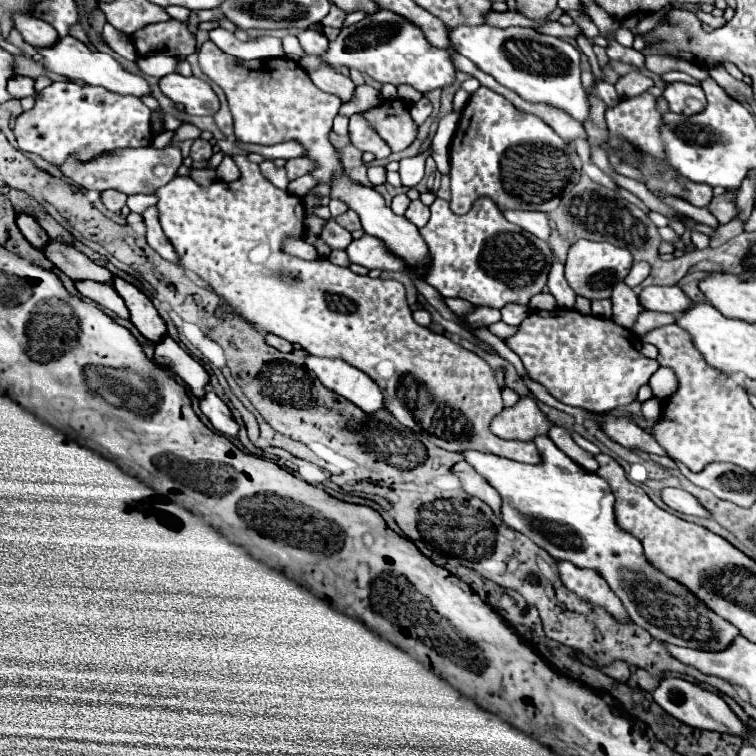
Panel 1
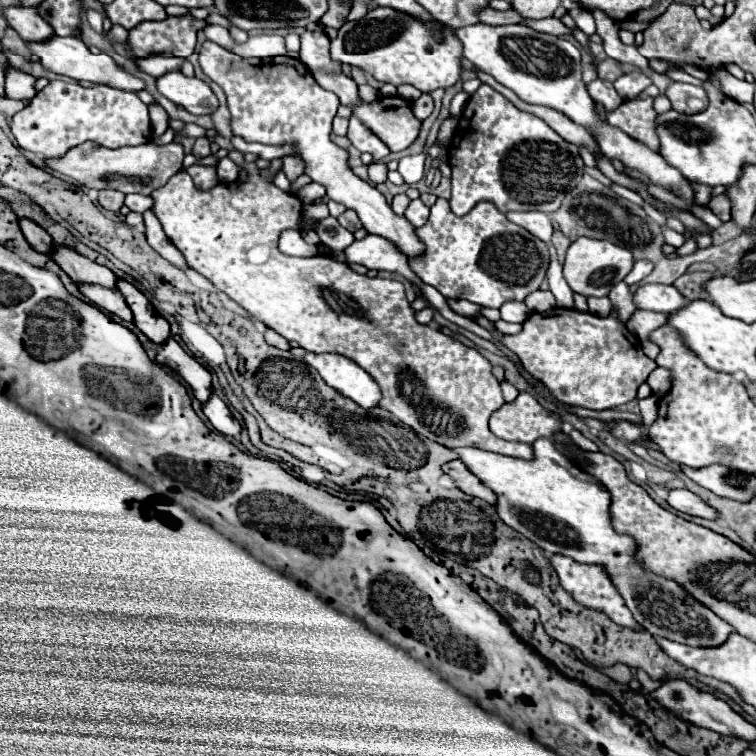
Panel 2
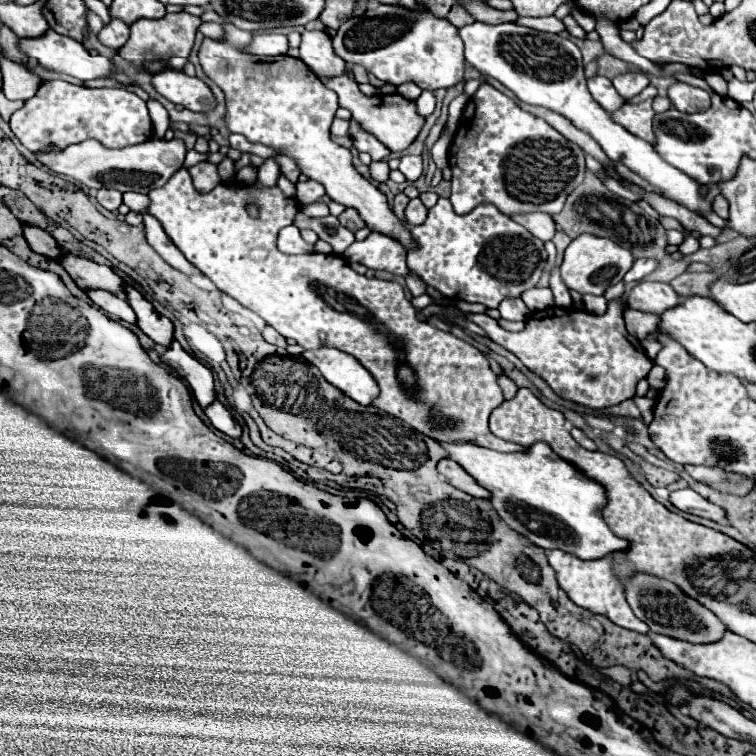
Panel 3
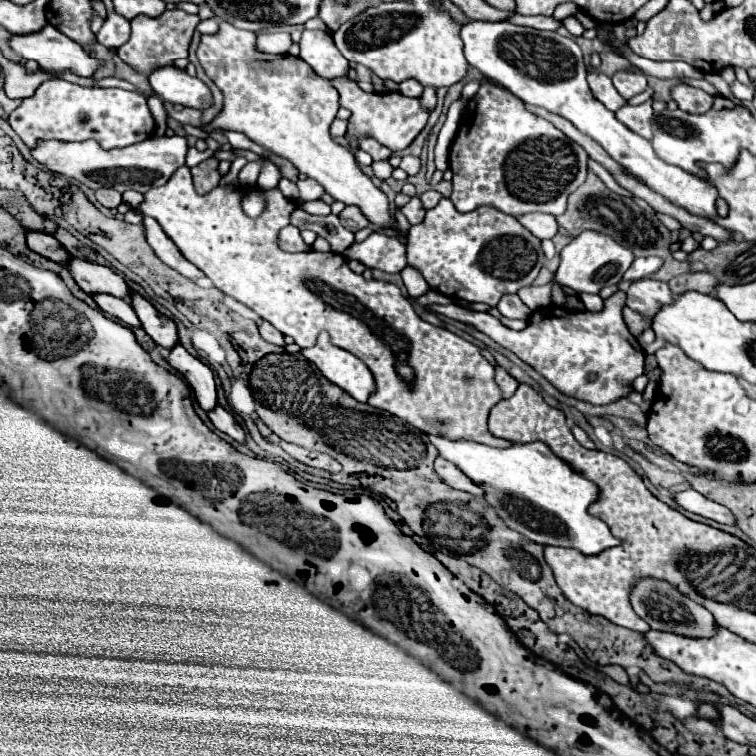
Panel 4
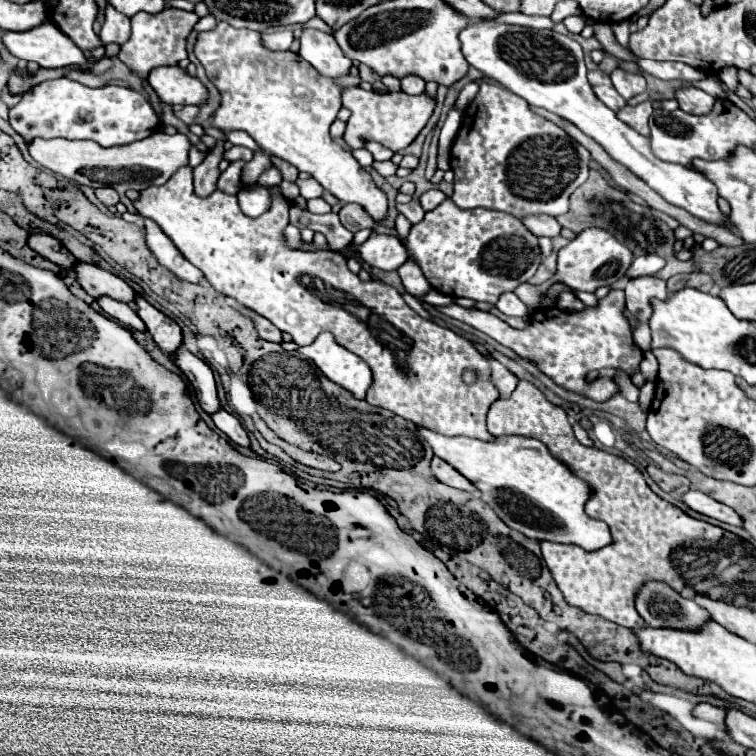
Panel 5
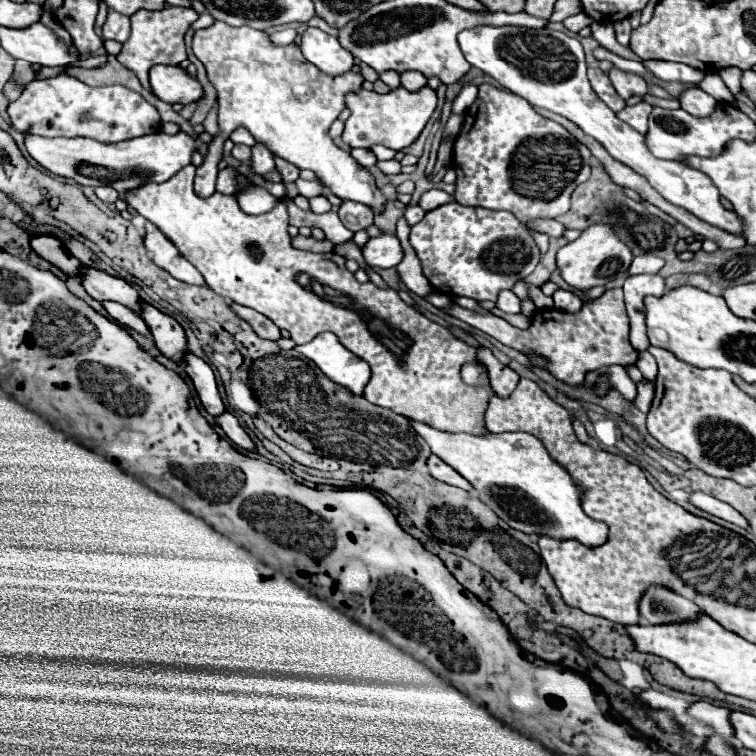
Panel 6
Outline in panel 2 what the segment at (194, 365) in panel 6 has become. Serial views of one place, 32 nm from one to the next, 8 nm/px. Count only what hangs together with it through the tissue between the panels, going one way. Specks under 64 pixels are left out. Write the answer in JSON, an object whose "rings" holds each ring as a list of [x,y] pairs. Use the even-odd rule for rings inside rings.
{"rings":[[[170,338],[166,344],[162,344],[162,350],[156,356],[158,364],[170,366],[182,380],[186,380],[194,392],[194,396],[200,400],[200,404],[208,402],[208,396],[212,396],[212,374],[208,368],[204,368],[194,356],[182,350],[182,346]]]}

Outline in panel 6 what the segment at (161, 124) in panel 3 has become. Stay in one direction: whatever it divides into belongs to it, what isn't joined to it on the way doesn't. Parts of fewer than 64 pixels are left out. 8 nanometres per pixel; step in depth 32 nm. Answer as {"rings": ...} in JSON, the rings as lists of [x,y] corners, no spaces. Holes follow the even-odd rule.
{"rings":[[[164,8],[164,10],[156,10],[156,12],[146,12],[146,10],[136,12],[130,18],[132,20],[132,34],[122,44],[122,50],[116,56],[116,60],[122,66],[136,72],[142,86],[152,92],[149,84],[150,68],[154,64],[180,64],[182,60],[186,60],[184,34],[186,34],[190,22],[194,22],[196,18],[198,18],[198,12],[194,8]]]}

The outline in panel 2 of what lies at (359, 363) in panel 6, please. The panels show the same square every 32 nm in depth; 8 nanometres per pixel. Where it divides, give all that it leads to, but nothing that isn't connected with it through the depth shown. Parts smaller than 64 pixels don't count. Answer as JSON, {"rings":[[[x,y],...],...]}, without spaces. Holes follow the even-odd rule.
{"rings":[[[306,352],[304,362],[320,372],[324,382],[332,388],[336,388],[346,398],[354,400],[362,408],[374,408],[380,400],[380,388],[378,384],[364,372],[364,368],[356,366],[346,356],[340,356],[336,352],[326,354],[312,354]]]}

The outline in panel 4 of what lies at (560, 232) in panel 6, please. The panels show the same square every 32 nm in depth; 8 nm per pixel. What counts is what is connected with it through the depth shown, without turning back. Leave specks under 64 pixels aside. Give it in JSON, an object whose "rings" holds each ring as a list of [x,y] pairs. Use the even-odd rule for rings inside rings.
{"rings":[[[524,214],[518,218],[536,238],[554,238],[558,234],[558,222],[550,214]]]}

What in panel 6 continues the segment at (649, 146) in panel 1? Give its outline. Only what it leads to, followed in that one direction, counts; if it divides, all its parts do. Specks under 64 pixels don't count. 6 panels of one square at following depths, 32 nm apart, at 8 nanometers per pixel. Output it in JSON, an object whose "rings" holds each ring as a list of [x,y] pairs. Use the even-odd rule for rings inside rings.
{"rings":[[[638,102],[636,106],[626,106],[624,110],[620,110],[616,116],[626,122],[628,126],[632,126],[634,130],[638,130],[640,134],[646,134],[648,130],[648,116],[652,112],[652,106],[646,102]]]}

